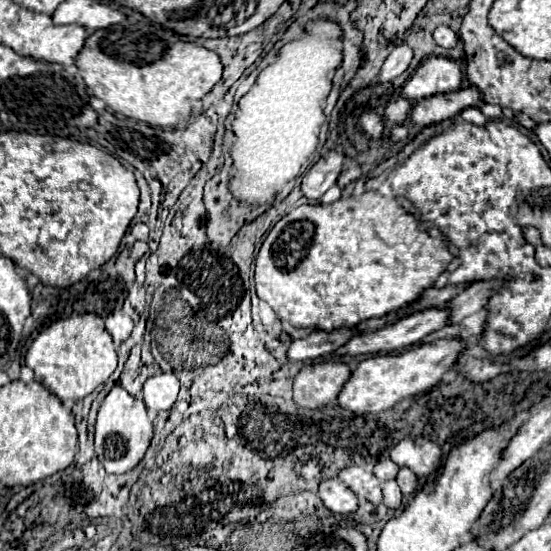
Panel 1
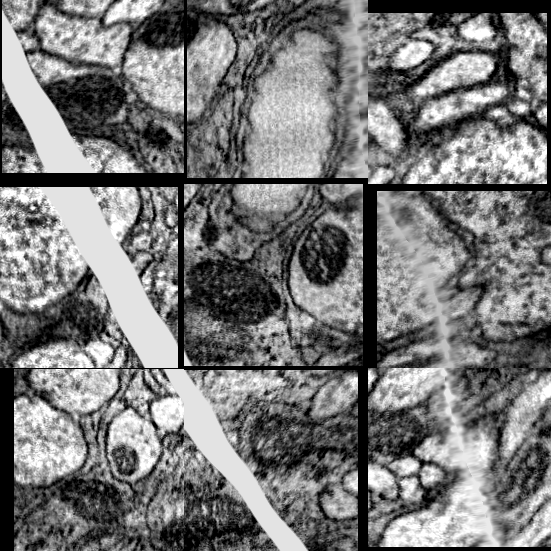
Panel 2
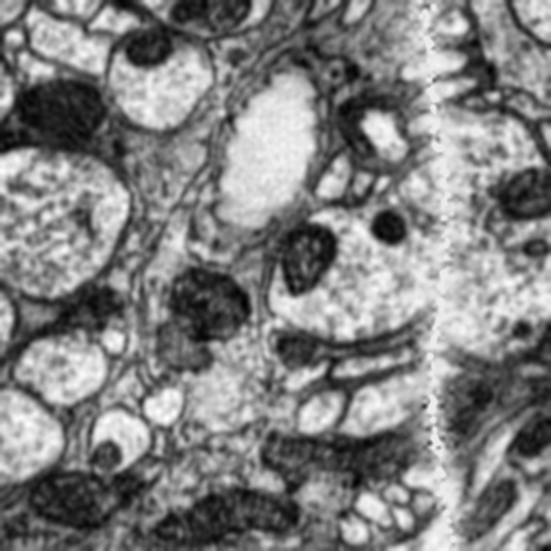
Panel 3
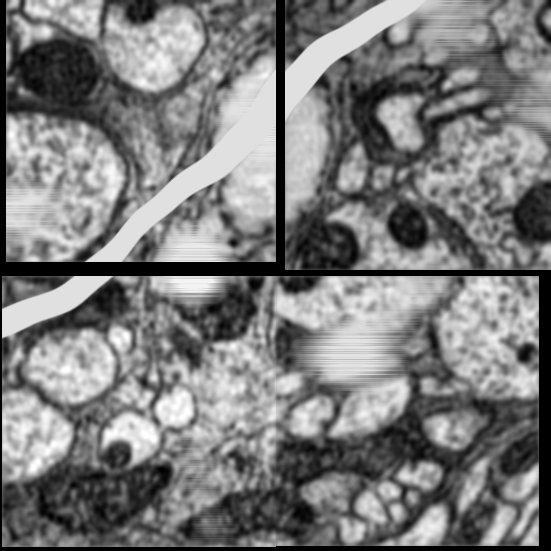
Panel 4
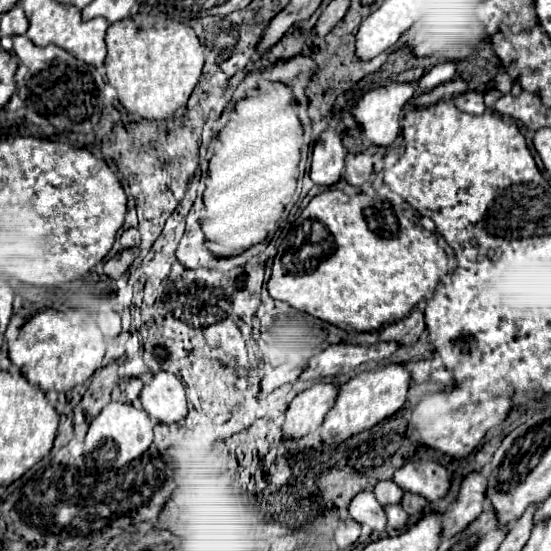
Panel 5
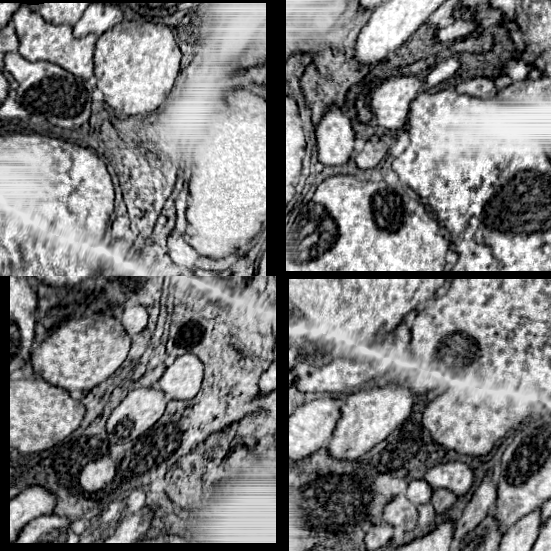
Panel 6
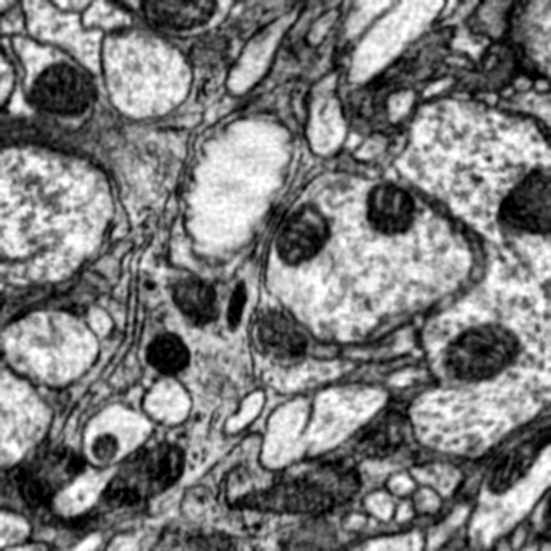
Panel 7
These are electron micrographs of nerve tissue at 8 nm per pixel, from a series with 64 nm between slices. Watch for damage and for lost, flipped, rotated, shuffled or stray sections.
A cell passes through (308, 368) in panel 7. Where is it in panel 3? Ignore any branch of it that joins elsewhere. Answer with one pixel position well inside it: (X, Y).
(353, 369)

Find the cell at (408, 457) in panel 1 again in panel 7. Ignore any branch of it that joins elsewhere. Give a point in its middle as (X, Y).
(445, 477)

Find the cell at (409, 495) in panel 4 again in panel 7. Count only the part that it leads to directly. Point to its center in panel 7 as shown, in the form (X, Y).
(427, 501)

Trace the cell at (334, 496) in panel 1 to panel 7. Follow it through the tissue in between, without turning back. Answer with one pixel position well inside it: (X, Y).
(355, 522)

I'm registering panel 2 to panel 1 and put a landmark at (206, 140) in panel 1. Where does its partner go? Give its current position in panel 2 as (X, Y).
(223, 137)

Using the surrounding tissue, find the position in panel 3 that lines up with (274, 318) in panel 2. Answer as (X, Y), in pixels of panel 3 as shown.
(249, 330)

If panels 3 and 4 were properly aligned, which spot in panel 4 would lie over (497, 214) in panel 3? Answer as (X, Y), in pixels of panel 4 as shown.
(518, 232)

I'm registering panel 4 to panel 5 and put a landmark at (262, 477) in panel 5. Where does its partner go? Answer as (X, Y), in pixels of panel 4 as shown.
(269, 483)

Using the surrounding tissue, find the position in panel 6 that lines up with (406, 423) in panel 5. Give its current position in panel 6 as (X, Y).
(422, 428)

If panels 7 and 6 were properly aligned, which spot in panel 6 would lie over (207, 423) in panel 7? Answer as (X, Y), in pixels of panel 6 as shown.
(215, 396)

